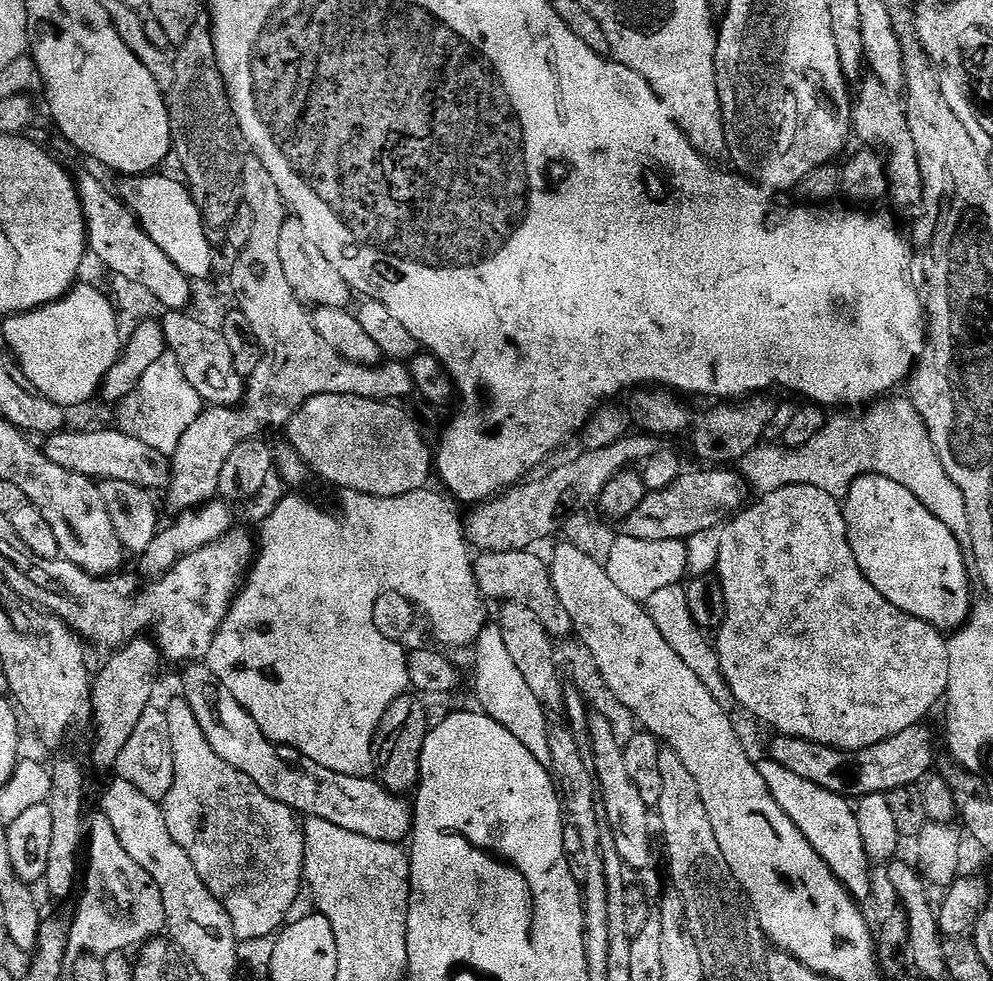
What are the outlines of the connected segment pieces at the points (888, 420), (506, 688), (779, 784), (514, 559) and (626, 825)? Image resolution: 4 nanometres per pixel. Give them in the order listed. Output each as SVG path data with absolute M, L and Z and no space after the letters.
M884 398L873 403L867 410L861 411L864 412L861 416L852 416L856 414L833 415L821 432L801 448L787 448L776 442L761 443L759 448L750 450L750 454L746 454L738 462L738 471L746 481L747 487L751 491L753 488L756 494L782 490L786 486L795 484L805 484L814 486L818 490L826 490L826 494L837 498L847 496L850 486L859 476L890 478L890 482L898 482L898 486L906 486L906 490L910 490L910 494L914 494L918 502L922 502L922 506L926 506L926 510L930 510L930 514L938 518L938 522L950 526L950 530L962 546L967 545L970 518L966 514L966 498L962 498L962 490L958 490L958 486L954 486L954 478L946 474L946 466L942 466L942 458L938 458L938 450L934 450L934 442L918 410L912 405L911 399L892 399Z
M488 622L474 647L477 654L474 674L479 711L494 718L494 722L506 726L506 730L510 730L510 734L514 734L514 738L518 738L518 742L522 742L522 746L526 746L526 750L538 758L538 762L550 765L549 713L538 702L538 698L534 698L530 686L526 686L526 678L522 678L522 673L514 666L514 661L506 650L506 642L502 639L499 623Z
M764 758L764 761L761 759L758 767L778 806L782 806L782 810L788 812L794 826L802 830L810 846L818 850L826 866L843 882L853 897L860 902L864 900L868 888L870 861L862 846L862 834L858 830L855 807L845 797L830 790L822 790L822 786L814 786L814 782L806 782L806 778L798 778L794 770L786 770L786 766L770 758Z
M532 550L526 552L480 552L475 557L473 572L476 575L481 594L492 602L493 600L496 600L495 602L511 602L534 610L534 614L538 614L542 626L546 626L546 630L553 638L571 637L573 630L570 614L566 614L552 585L549 561L545 557L543 560L542 557L535 556L536 554Z
M598 711L589 715L589 736L592 739L591 767L598 785L598 796L606 810L610 830L613 831L615 845L621 860L629 869L644 868L652 856L652 840L648 837L648 814L650 808L642 800L637 786L634 786L629 771L626 770L624 746L620 745L610 728L609 722Z

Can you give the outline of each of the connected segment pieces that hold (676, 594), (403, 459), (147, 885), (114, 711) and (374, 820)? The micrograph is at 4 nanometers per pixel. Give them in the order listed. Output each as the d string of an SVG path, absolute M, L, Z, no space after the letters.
M683 583L666 586L664 589L656 591L655 594L650 594L646 607L654 626L658 626L658 634L662 634L662 638L666 638L666 642L670 642L670 650L674 650L674 654L678 654L678 658L682 658L682 662L686 662L686 666L690 666L690 670L694 670L694 674L698 674L702 686L706 686L706 690L710 690L710 694L714 694L714 702L718 702L718 706L722 706L722 710L726 710L729 714L739 713L741 711L740 703L734 698L734 690L730 690L730 686L722 674L720 659L713 641L709 637L707 640L704 637L707 635L690 618L687 587Z
M322 394L318 398L310 398L296 413L293 414L291 420L286 425L286 433L288 432L287 443L295 450L298 455L308 463L309 469L313 473L316 472L324 480L329 480L332 484L344 488L348 492L361 492L367 496L401 496L402 494L410 494L417 492L423 488L429 487L430 481L434 476L434 452L424 441L424 436L420 433L420 428L403 412L395 403L385 402L383 400L367 400L366 398L358 398L357 396L343 396L342 394Z
M101 826L93 830L92 845L88 848L88 873L85 876L83 873L82 882L83 878L84 893L68 930L69 957L92 953L103 958L111 952L127 953L128 948L135 949L165 931L162 894L154 878L122 850L122 842L118 842L112 828Z
M137 638L129 640L127 644L115 649L112 656L100 668L100 673L95 673L92 682L92 760L100 768L115 769L116 759L122 754L122 746L130 742L130 734L138 727L142 714L153 703L152 695L156 692L156 679L160 676L162 657L160 646L152 638Z
M193 662L187 665L183 672L182 699L188 703L190 710L194 710L194 718L202 734L206 734L210 750L214 750L214 754L218 754L222 762L234 766L234 770L242 770L242 774L246 774L246 778L250 778L250 782L254 782L254 786L258 786L262 794L270 794L270 798L282 802L301 817L322 818L334 826L342 826L342 830L350 830L350 834L362 834L362 838L374 838L387 844L400 844L411 837L414 808L409 801L408 804L404 801L407 799L403 795L384 788L375 778L338 774L334 770L326 770L326 766L318 766L314 758L306 758L296 748L286 748L274 743L273 740L267 740L262 730L258 730L258 722L250 718L248 711L241 706L238 698L234 698L234 694L230 694L230 690L226 690L226 686L218 683L216 675L210 671L207 663Z

